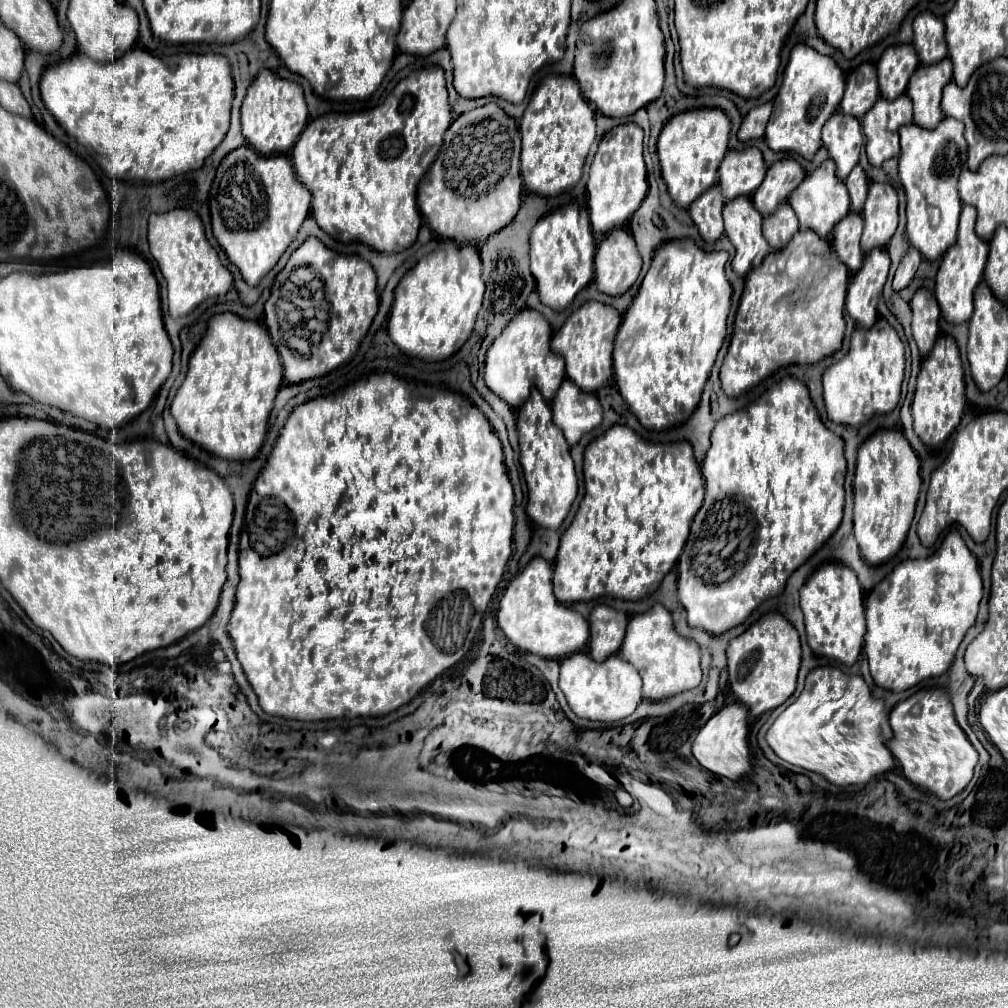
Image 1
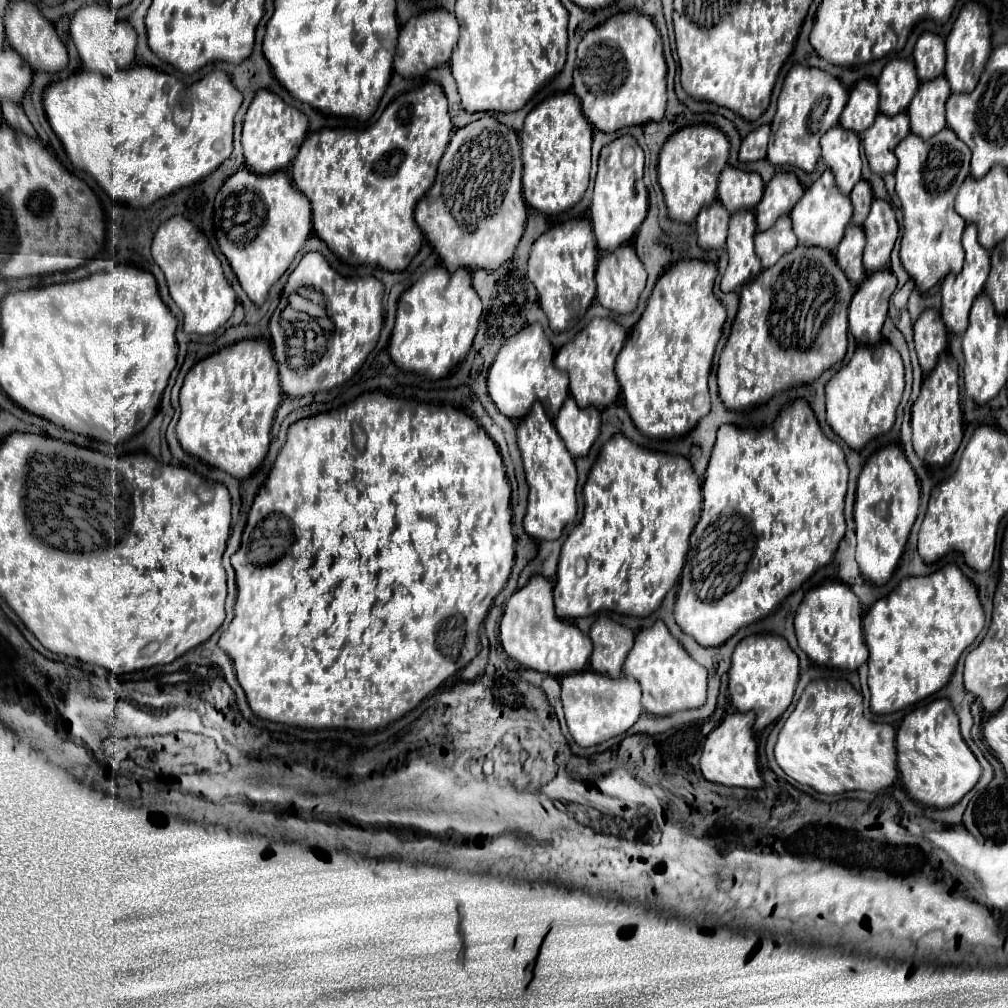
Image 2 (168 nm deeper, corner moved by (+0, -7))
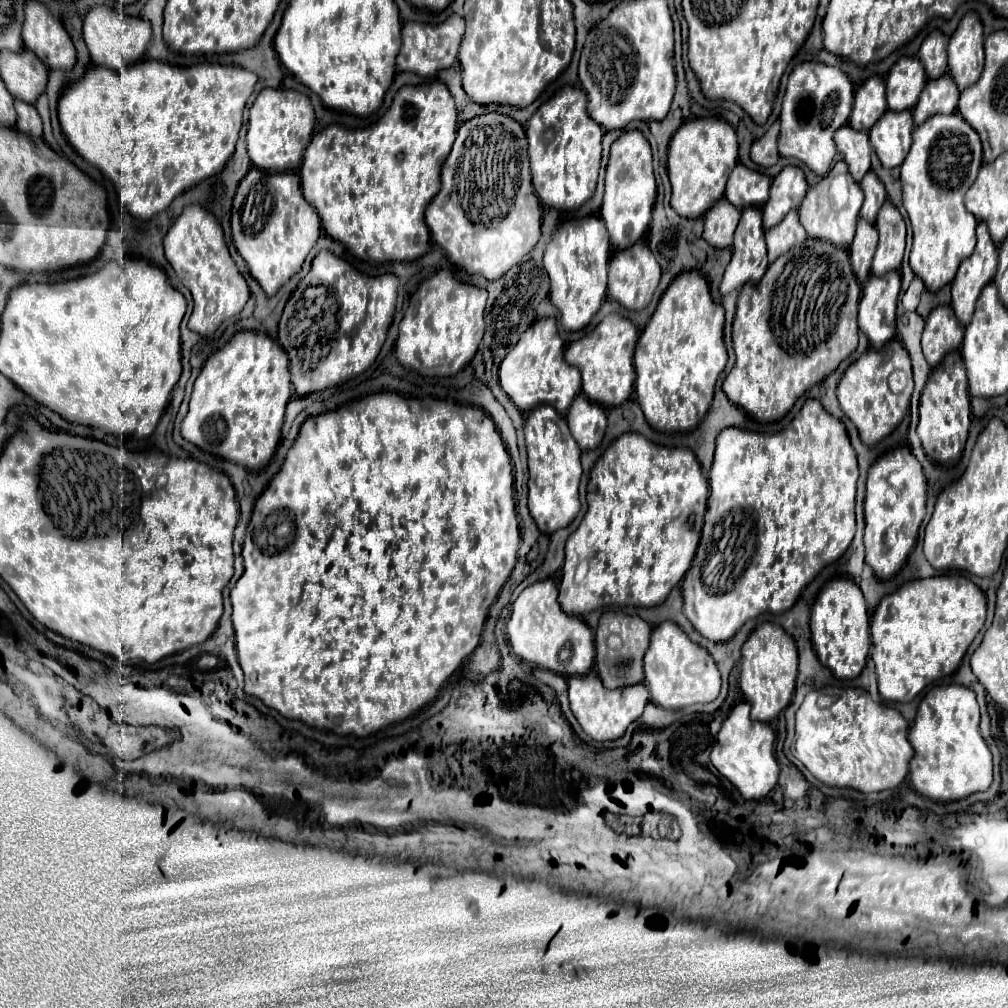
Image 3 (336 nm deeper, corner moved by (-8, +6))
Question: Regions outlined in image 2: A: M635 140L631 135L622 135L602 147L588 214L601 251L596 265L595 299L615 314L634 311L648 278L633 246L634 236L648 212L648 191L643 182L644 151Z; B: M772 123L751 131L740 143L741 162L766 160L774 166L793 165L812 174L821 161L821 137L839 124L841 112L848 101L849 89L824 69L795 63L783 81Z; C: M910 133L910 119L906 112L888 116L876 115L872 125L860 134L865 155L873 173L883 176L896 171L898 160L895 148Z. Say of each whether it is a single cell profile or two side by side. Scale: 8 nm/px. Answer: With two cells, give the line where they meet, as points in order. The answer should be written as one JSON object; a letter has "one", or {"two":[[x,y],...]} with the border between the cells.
{"A":{"two":[[632,243],[623,243],[611,251],[601,253]]},"B":{"two":[[770,125],[769,140],[765,153],[766,159]]},"C":"one"}

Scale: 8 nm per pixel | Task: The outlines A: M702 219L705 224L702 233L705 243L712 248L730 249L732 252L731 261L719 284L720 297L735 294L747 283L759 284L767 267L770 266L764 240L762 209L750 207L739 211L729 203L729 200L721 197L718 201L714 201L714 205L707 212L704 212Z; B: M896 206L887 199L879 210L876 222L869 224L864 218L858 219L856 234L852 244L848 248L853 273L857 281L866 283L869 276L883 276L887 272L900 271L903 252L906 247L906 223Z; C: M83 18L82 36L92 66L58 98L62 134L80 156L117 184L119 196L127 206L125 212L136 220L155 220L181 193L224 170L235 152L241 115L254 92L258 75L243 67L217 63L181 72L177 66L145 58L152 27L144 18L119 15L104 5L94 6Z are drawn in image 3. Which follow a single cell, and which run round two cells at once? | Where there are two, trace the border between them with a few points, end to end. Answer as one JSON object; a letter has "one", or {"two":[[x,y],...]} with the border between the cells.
{"A":{"two":[[741,211],[733,232],[731,248]]},"B":{"two":[[874,224],[877,233],[877,245],[870,263],[872,274]]},"C":{"two":[[145,58],[128,65],[123,70],[102,65],[92,65]]}}

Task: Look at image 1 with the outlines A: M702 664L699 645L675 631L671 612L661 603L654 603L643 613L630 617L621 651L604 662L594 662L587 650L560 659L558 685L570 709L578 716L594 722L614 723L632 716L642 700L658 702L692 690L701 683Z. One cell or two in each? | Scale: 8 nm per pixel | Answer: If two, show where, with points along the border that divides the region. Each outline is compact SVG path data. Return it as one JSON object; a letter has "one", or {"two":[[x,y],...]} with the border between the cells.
{"A":{"two":[[618,654],[626,659],[637,671],[641,681],[641,695],[644,698]]}}

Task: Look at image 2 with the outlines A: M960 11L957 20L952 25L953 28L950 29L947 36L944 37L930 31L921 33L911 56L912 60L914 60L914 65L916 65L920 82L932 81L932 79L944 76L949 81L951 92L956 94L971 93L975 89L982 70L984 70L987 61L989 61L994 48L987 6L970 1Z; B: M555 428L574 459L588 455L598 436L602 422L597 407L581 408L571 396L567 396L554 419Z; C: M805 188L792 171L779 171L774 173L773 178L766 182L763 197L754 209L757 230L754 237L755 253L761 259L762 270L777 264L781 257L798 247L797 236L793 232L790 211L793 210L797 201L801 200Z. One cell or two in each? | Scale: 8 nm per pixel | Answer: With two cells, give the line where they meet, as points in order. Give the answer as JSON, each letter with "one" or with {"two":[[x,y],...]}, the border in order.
{"A":{"two":[[945,37],[945,56],[944,75]]},"B":"one","C":{"two":[[789,214],[785,213],[771,226],[758,231]]}}

